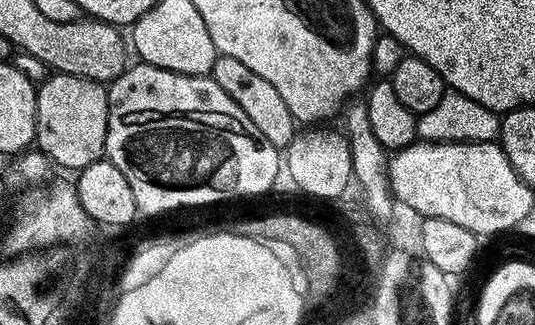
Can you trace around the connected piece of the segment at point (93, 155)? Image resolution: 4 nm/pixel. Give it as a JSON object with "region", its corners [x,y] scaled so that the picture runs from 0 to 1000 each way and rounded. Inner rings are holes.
{"region":[[[99,225],[73,255],[67,283],[67,434],[92,502],[148,529],[198,474],[202,280],[185,252],[136,228]]]}

